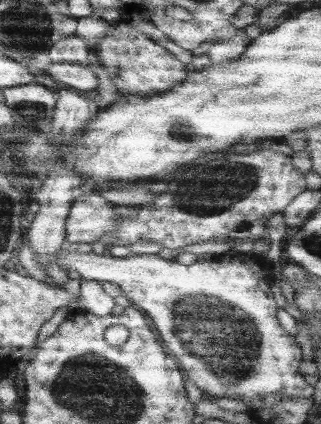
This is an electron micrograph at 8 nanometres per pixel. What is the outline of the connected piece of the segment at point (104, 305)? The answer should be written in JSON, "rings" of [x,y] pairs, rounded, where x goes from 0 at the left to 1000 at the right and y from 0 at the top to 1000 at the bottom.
{"rings":[[[255,660],[249,691],[237,705],[249,736],[321,748],[346,743],[346,729],[358,724],[355,700],[346,700],[299,663]]]}

